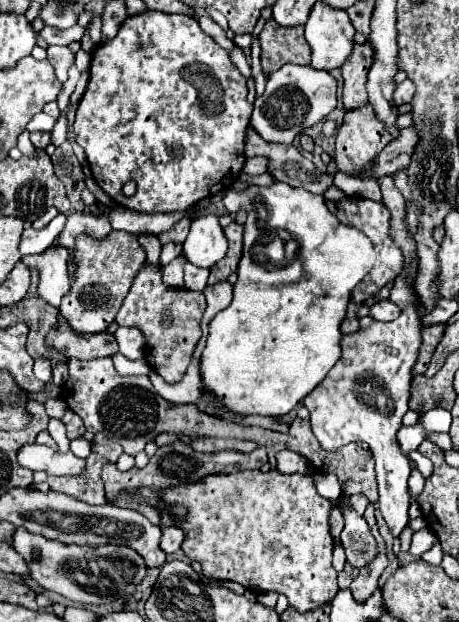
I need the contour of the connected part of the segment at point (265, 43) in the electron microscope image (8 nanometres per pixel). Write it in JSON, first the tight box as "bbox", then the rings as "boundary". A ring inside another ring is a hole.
{"bbox":[259,19,311,75],"boundary":[[[267,19],[263,31],[259,33],[261,41],[261,67],[269,75],[285,63],[309,65],[311,53],[303,35],[303,27],[281,27],[273,19]]]}

